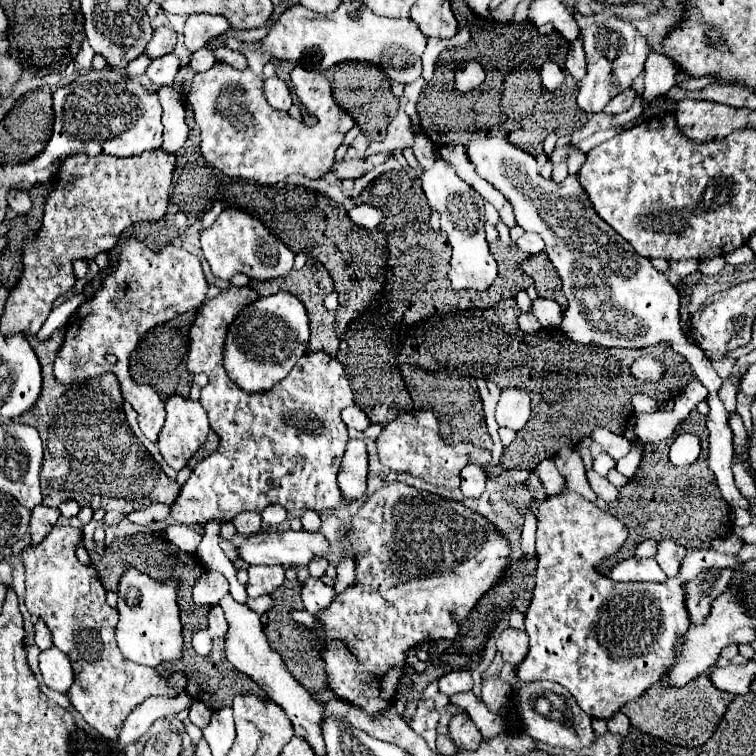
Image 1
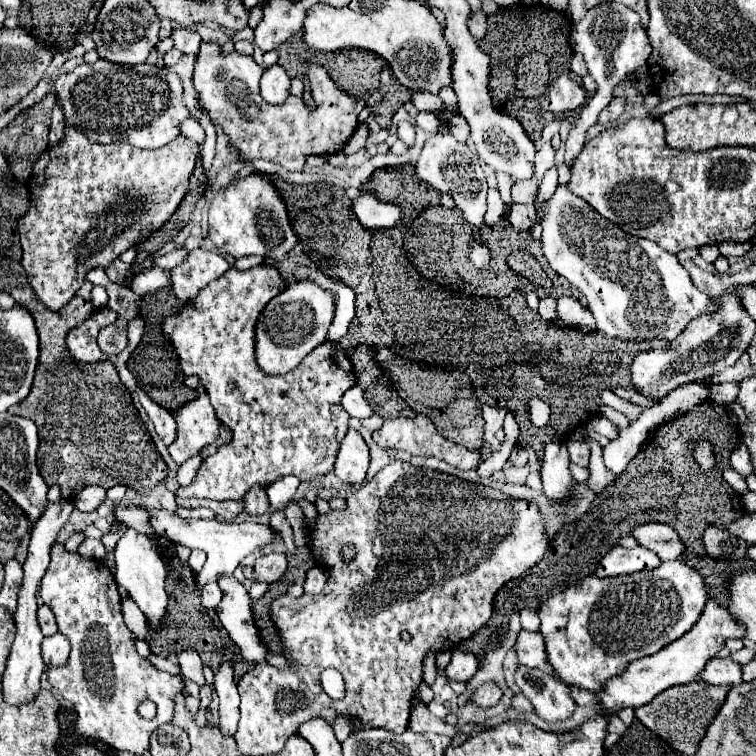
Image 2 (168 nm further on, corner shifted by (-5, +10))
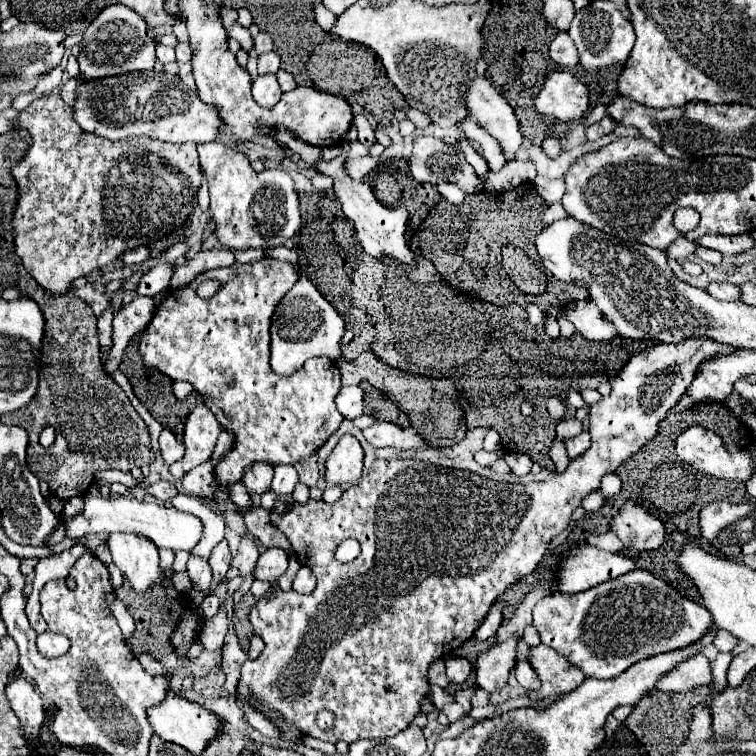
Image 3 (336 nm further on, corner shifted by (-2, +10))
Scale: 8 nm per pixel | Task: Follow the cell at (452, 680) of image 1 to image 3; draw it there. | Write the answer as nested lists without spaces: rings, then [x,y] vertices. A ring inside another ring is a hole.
[[[449,658],[449,660],[445,660],[445,664],[447,664],[449,682],[453,682],[453,684],[463,684],[471,674],[471,664],[465,658]]]

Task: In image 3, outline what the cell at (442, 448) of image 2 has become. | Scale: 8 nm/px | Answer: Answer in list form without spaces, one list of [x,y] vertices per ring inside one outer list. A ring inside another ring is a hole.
[[[375,422],[373,426],[363,430],[363,436],[367,438],[367,442],[375,448],[383,448],[383,446],[391,446],[391,448],[425,448],[423,438],[419,438],[415,434],[413,428],[405,428],[401,430],[399,426],[393,426],[391,422]]]

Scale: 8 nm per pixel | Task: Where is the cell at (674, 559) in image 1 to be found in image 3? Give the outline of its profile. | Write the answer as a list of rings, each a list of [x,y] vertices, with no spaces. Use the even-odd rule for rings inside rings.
[[[625,502],[621,510],[611,518],[611,530],[625,544],[625,552],[651,552],[663,546],[665,528],[663,524],[643,510],[637,502]]]

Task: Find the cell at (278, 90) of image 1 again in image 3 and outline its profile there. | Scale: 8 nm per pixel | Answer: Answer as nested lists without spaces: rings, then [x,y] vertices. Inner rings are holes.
[[[275,74],[257,76],[253,80],[253,100],[265,108],[271,108],[281,100],[281,88],[277,84]]]

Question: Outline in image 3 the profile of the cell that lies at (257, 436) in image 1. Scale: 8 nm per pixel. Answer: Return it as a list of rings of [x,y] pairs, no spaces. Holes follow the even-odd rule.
[[[261,258],[247,264],[235,262],[229,268],[207,270],[183,288],[169,288],[167,298],[161,302],[145,334],[141,336],[139,354],[145,366],[159,370],[173,380],[191,382],[193,388],[203,396],[205,406],[215,414],[219,424],[235,436],[233,450],[215,468],[215,476],[223,486],[231,486],[233,482],[241,480],[245,466],[253,462],[267,462],[277,466],[295,464],[309,458],[321,444],[325,444],[325,440],[339,428],[343,420],[343,416],[335,408],[335,396],[341,388],[341,376],[333,360],[311,358],[307,360],[307,364],[303,364],[299,372],[291,376],[279,376],[269,364],[271,316],[279,300],[291,290],[297,280],[299,272],[293,264],[273,258]],[[207,278],[217,278],[225,282],[225,286],[211,300],[203,300],[195,292],[197,286]]]

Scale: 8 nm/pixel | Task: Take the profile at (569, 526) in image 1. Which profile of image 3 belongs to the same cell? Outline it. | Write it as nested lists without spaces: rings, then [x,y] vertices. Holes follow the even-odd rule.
[[[633,570],[619,576],[617,580],[609,580],[585,592],[577,592],[571,596],[555,592],[543,598],[533,608],[533,624],[541,634],[541,642],[545,646],[555,648],[569,662],[577,664],[577,668],[581,668],[585,676],[615,678],[635,662],[695,644],[713,628],[713,618],[709,610],[705,610],[701,604],[693,600],[683,598],[681,594],[677,594],[675,588],[665,584],[661,578],[653,576],[647,570]]]

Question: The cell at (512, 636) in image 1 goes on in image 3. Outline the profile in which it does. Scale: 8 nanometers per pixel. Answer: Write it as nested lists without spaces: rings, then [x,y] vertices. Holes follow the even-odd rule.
[[[539,644],[531,648],[527,658],[541,680],[539,696],[543,698],[563,696],[565,692],[575,690],[585,680],[585,674],[577,666],[567,662],[559,652],[549,646]]]

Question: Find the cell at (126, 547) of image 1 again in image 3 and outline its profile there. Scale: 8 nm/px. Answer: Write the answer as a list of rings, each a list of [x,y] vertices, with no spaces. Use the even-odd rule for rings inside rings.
[[[125,582],[125,584],[121,586],[121,590],[117,590],[115,594],[117,594],[117,598],[127,606],[127,610],[131,612],[131,616],[135,618],[135,632],[133,632],[133,636],[131,636],[131,640],[129,640],[131,652],[133,652],[135,656],[139,656],[141,652],[147,652],[147,654],[151,654],[151,656],[157,658],[157,660],[161,660],[161,658],[165,658],[167,654],[171,654],[171,652],[173,652],[171,634],[173,634],[173,630],[175,630],[175,626],[177,626],[183,610],[189,608],[187,598],[183,596],[181,602],[169,600],[169,598],[165,598],[165,592],[161,590],[161,586],[153,586],[151,592],[137,594],[137,592],[129,586],[129,582]]]

